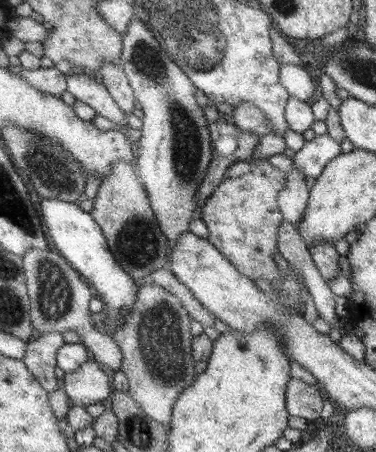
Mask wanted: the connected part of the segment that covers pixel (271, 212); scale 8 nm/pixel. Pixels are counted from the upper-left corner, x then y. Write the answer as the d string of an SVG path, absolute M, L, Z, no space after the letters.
M265 158L233 161L225 170L225 178L201 207L200 218L208 229L208 240L243 276L257 280L267 278L281 283L281 274L273 255L279 252L279 230L285 217L278 204L279 193L287 184L285 174Z

